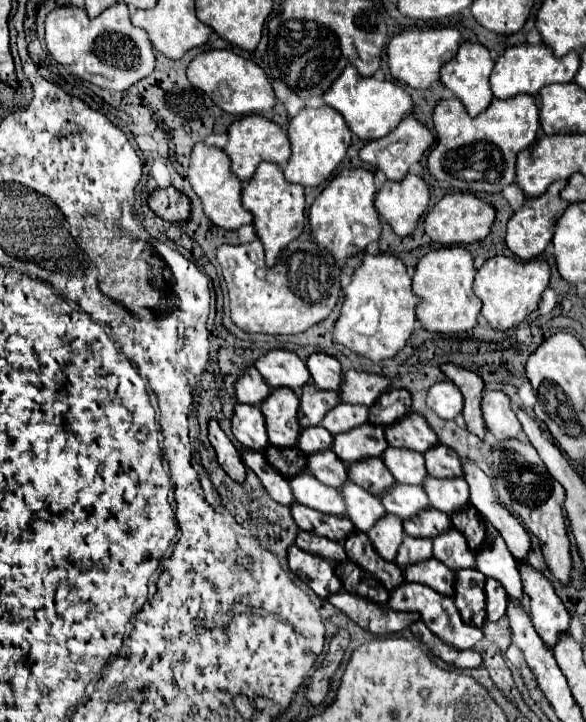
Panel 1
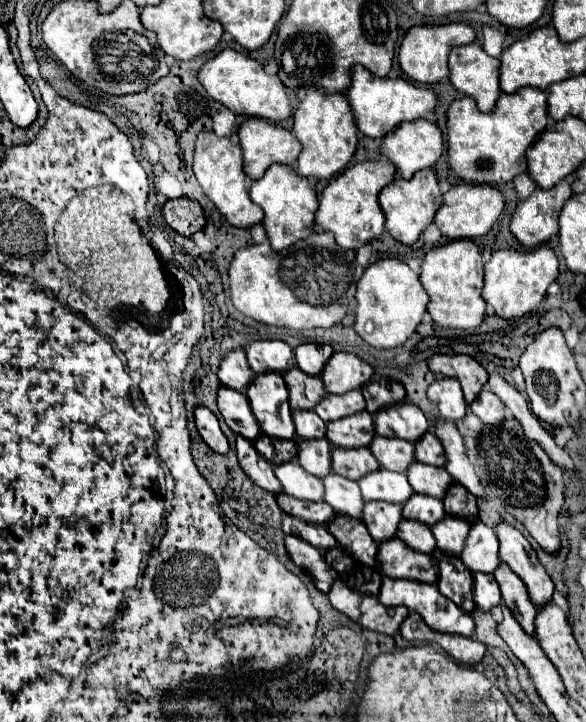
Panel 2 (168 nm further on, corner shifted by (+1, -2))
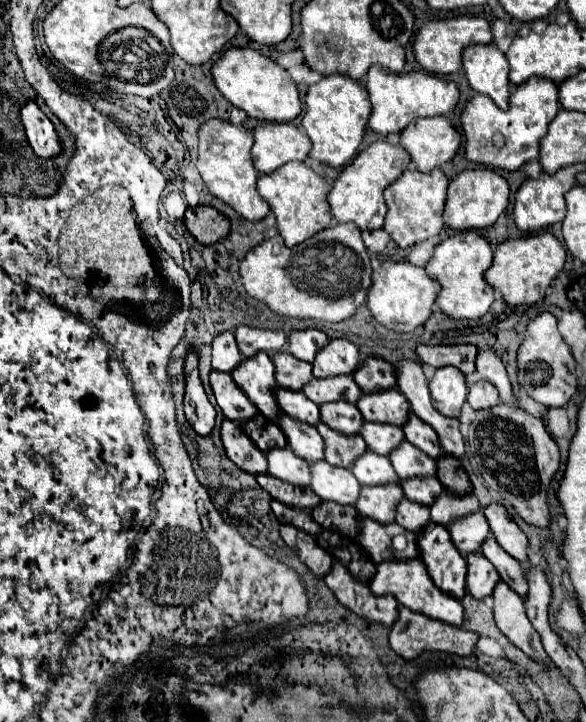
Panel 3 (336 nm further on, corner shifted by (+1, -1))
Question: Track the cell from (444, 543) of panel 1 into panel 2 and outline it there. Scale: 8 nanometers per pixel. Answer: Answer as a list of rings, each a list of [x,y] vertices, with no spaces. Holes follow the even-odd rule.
[[[446,514],[440,522],[432,526],[432,534],[436,538],[436,546],[442,552],[458,556],[460,548],[464,548],[464,536],[468,536],[470,522],[460,518],[460,516],[450,516]]]

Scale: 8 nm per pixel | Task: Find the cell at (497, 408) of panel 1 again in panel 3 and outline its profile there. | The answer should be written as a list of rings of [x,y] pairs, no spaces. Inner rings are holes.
[[[478,381],[470,387],[470,393],[468,393],[468,403],[472,405],[472,409],[488,409],[488,407],[494,407],[500,403],[498,399],[498,391],[494,385],[490,385],[488,381]]]

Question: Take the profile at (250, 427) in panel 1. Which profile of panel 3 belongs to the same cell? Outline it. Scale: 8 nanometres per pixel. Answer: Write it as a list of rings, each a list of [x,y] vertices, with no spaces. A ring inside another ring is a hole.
[[[212,371],[210,373],[210,385],[214,389],[218,407],[222,409],[226,419],[236,421],[236,423],[244,423],[244,421],[252,419],[252,415],[258,413],[256,407],[248,401],[246,393],[234,383],[230,373]]]

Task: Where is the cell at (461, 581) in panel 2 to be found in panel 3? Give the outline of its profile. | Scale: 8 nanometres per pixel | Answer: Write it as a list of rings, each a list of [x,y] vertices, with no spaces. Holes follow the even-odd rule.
[[[430,523],[418,535],[418,547],[422,563],[428,569],[430,579],[436,587],[454,599],[466,595],[466,559],[456,551],[450,533],[444,527]]]

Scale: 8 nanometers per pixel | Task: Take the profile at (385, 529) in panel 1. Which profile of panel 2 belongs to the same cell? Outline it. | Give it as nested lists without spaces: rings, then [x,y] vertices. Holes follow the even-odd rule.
[[[370,500],[364,506],[362,520],[364,520],[370,536],[376,542],[390,540],[396,534],[398,522],[402,520],[402,504],[390,504],[390,502]]]

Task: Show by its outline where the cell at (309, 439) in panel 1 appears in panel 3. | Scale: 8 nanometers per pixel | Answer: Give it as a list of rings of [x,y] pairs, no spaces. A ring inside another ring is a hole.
[[[278,389],[278,405],[280,409],[302,423],[308,425],[318,425],[320,423],[320,411],[318,405],[314,405],[304,393],[296,393],[296,391],[286,391],[286,389]]]

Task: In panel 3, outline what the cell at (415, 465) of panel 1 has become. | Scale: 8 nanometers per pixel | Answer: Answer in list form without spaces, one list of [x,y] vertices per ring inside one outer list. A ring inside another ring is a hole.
[[[364,423],[360,435],[364,437],[370,451],[386,457],[404,441],[402,427],[392,427],[384,423]]]

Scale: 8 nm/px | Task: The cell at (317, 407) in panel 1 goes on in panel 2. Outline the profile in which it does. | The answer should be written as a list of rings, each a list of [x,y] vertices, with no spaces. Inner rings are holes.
[[[290,366],[282,376],[288,388],[288,402],[292,410],[312,410],[326,394],[322,380],[302,372],[298,366]]]

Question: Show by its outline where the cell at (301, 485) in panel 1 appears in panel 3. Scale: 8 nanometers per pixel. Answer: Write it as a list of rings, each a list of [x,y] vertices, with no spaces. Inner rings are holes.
[[[272,449],[266,453],[268,459],[268,473],[280,481],[292,483],[296,487],[310,487],[310,467],[304,459],[296,457],[292,449]]]

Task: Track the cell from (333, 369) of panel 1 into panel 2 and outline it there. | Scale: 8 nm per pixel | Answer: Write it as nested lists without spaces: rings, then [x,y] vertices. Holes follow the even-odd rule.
[[[300,344],[294,350],[294,358],[298,362],[298,366],[312,376],[318,376],[324,368],[324,364],[328,362],[328,358],[332,356],[332,346],[330,344]]]

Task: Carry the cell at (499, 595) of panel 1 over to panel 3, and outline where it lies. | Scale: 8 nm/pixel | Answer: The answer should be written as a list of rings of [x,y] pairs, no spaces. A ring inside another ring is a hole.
[[[482,553],[468,555],[466,561],[468,561],[468,573],[466,573],[468,593],[476,599],[484,599],[484,597],[492,595],[496,583],[500,581],[494,565]]]

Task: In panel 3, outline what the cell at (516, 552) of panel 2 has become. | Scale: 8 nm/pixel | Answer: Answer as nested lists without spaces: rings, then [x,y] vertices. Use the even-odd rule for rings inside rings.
[[[490,503],[484,509],[484,515],[490,523],[490,529],[498,541],[498,545],[512,555],[516,561],[520,561],[524,567],[528,567],[530,557],[528,557],[528,539],[520,531],[520,527],[514,523],[514,519],[508,515],[506,507],[500,503]]]

